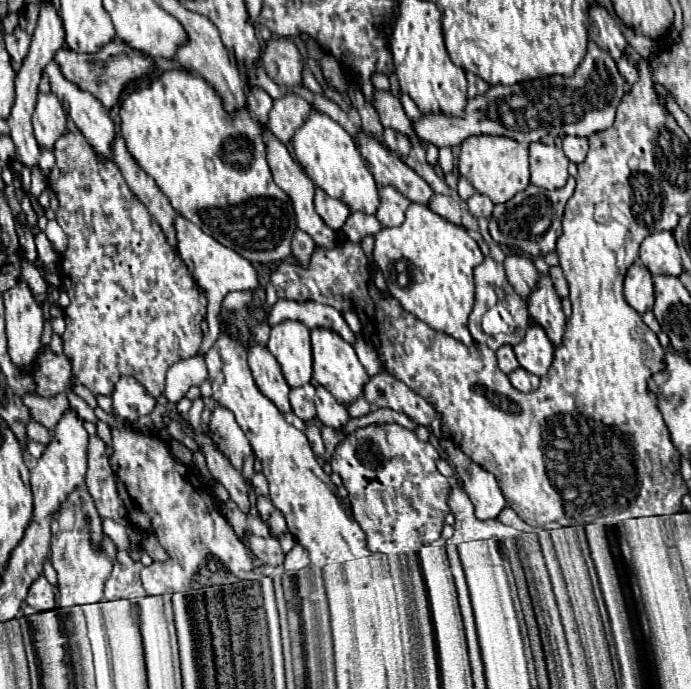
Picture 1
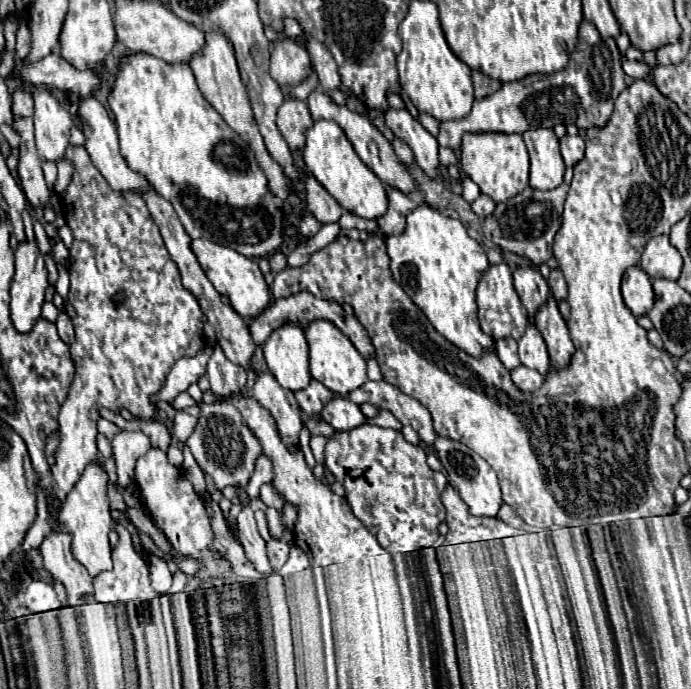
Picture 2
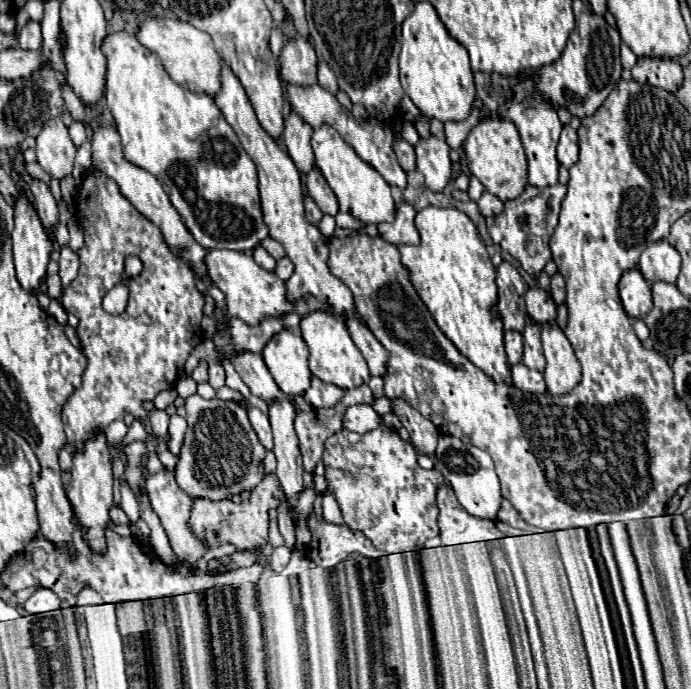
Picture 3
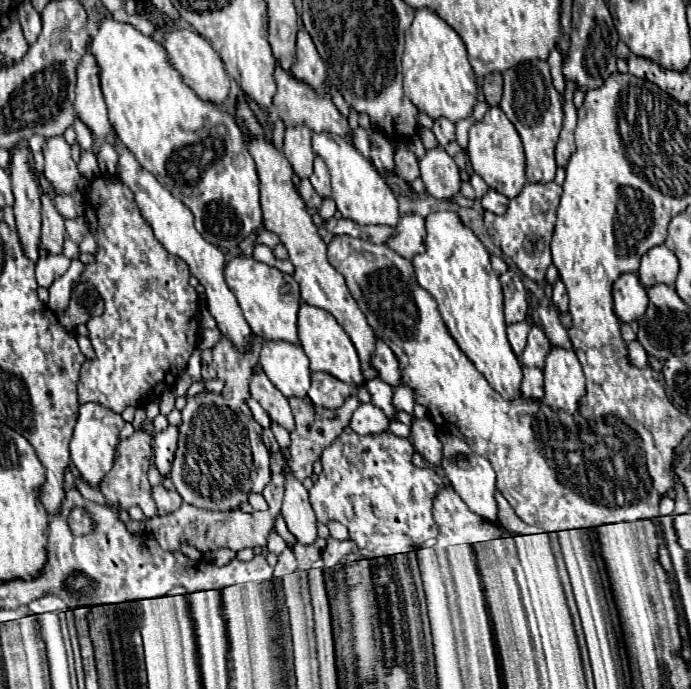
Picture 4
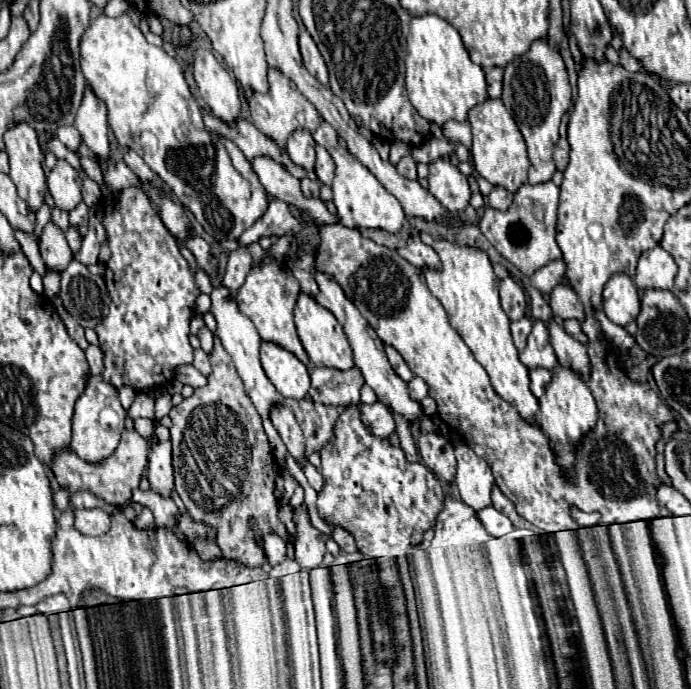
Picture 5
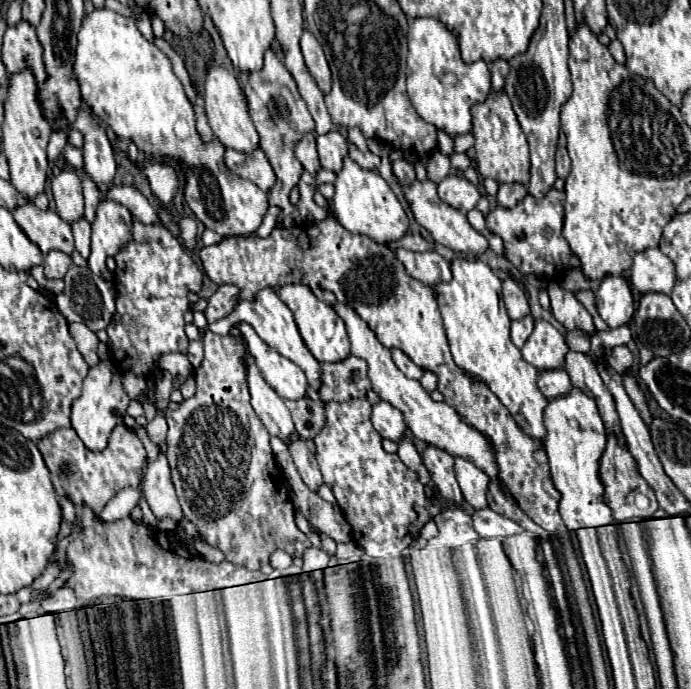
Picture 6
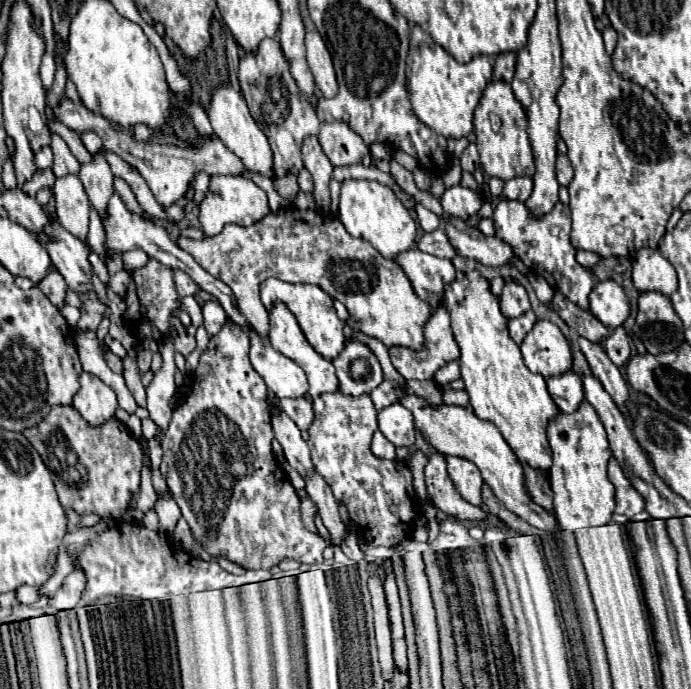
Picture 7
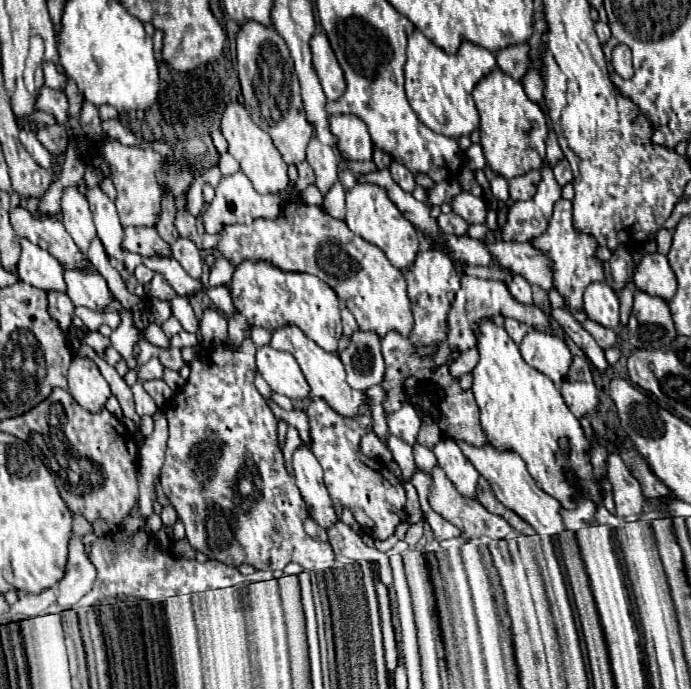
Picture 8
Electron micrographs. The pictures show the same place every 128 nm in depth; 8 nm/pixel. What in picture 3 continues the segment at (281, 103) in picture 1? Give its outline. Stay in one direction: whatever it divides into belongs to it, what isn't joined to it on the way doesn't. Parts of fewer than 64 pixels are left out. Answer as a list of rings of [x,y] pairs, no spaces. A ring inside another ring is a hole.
[[[290,114],[284,124],[284,144],[288,150],[288,156],[296,164],[298,172],[308,174],[314,166],[314,152],[310,146],[312,138],[312,126],[306,124],[298,114]]]

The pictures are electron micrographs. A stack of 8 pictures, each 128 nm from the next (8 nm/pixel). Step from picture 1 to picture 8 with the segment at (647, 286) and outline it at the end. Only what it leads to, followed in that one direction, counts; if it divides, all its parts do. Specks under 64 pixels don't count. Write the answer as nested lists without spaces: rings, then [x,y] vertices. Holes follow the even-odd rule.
[[[590,284],[584,290],[584,312],[590,320],[604,328],[618,328],[620,324],[618,294],[608,284]]]

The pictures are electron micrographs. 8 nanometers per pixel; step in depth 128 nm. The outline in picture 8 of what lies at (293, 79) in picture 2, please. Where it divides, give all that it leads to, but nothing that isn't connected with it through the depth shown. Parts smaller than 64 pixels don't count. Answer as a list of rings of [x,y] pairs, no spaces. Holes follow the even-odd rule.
[[[324,32],[314,34],[310,46],[312,46],[312,56],[314,56],[314,68],[320,76],[320,84],[324,88],[326,98],[338,100],[346,90],[346,80],[326,34]]]

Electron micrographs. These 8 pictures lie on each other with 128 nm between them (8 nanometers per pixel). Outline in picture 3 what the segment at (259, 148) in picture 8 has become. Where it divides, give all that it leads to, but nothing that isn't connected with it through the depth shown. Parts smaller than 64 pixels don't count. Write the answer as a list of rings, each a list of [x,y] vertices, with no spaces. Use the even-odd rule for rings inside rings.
[[[146,18],[140,24],[140,30],[136,36],[146,48],[158,54],[158,58],[162,60],[166,72],[172,76],[174,82],[198,94],[216,96],[220,92],[220,56],[212,44],[212,38],[206,32],[182,20]]]

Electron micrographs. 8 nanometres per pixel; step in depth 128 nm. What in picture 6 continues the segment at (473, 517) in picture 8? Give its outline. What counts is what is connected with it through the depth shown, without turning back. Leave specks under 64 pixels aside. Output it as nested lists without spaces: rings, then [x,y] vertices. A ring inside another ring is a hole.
[[[428,446],[422,454],[422,460],[424,460],[424,466],[428,468],[428,472],[432,476],[432,482],[436,486],[438,494],[446,502],[460,506],[464,498],[462,498],[460,486],[458,486],[456,476],[454,476],[454,458],[440,448]]]

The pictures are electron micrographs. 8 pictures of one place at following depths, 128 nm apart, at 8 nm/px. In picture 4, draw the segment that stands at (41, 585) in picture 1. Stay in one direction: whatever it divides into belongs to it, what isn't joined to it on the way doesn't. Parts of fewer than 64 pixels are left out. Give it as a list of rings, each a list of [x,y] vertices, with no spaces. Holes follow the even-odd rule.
[[[42,596],[40,600],[34,600],[28,604],[28,608],[32,610],[32,614],[42,614],[42,612],[64,612],[68,610],[68,606],[58,598],[58,596]]]

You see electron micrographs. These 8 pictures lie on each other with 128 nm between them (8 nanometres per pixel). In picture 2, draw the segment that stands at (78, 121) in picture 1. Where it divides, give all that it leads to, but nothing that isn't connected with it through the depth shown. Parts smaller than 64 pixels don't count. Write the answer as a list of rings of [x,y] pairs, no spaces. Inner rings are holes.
[[[88,96],[88,98],[84,98],[84,100],[80,102],[80,126],[82,126],[84,134],[86,134],[86,150],[88,150],[88,154],[90,154],[90,158],[92,158],[92,162],[94,162],[94,166],[102,172],[102,176],[108,180],[108,184],[112,186],[112,190],[116,190],[116,192],[132,190],[132,192],[136,192],[136,194],[144,194],[144,192],[152,190],[150,182],[148,182],[142,174],[138,174],[138,172],[134,172],[132,168],[128,168],[126,160],[120,156],[116,126],[114,126],[114,122],[110,120],[110,116],[108,116],[108,112],[104,110],[104,106],[102,106],[98,100],[94,100],[92,96]]]

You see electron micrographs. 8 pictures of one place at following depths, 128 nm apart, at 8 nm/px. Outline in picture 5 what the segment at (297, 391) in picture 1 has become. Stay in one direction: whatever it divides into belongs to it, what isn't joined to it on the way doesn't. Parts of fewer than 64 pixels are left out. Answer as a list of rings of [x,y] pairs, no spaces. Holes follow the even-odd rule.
[[[356,366],[350,370],[312,368],[310,376],[310,396],[314,402],[322,402],[326,406],[346,406],[360,402],[360,388],[364,386],[364,378]]]

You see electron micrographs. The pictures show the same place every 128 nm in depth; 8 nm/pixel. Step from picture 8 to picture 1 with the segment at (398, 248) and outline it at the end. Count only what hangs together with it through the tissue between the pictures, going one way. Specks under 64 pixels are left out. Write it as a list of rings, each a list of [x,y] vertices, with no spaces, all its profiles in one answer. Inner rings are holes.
[[[312,110],[304,126],[296,130],[292,146],[294,146],[294,158],[300,162],[306,176],[330,198],[342,200],[350,210],[376,214],[380,204],[376,182],[370,170],[366,168],[352,136],[338,122],[334,122],[330,116],[318,110]]]

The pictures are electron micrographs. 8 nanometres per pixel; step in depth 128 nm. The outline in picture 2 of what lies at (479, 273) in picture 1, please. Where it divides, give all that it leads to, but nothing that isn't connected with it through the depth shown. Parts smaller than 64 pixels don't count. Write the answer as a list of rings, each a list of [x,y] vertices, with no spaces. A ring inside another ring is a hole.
[[[506,262],[490,266],[482,276],[478,286],[478,318],[482,330],[496,340],[508,336],[518,340],[524,334],[524,328],[528,326],[528,314],[524,312],[524,306],[514,290],[512,270]],[[486,310],[510,310],[510,322],[486,322]]]

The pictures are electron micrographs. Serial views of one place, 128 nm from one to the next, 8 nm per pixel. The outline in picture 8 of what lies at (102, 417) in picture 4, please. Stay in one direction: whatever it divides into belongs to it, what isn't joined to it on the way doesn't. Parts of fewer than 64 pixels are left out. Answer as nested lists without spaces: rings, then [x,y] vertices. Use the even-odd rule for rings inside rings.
[[[74,354],[68,370],[68,392],[82,408],[88,408],[90,412],[104,408],[108,396],[112,394],[96,362],[78,354]]]

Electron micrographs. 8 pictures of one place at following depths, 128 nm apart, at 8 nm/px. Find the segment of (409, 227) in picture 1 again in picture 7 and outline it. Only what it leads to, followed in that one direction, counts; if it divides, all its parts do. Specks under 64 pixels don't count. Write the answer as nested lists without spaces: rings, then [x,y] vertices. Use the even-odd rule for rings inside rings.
[[[476,270],[464,274],[464,278],[454,280],[446,288],[444,306],[448,306],[448,310],[450,310],[452,330],[454,330],[456,342],[458,342],[460,352],[462,352],[460,354],[462,380],[464,380],[464,388],[466,388],[468,396],[470,396],[470,406],[472,406],[474,414],[480,420],[492,422],[524,464],[528,464],[534,470],[542,470],[544,476],[548,476],[550,466],[552,466],[552,450],[550,450],[548,440],[546,440],[546,426],[552,418],[556,418],[560,414],[560,408],[556,408],[552,396],[548,394],[546,380],[540,374],[534,374],[526,368],[518,344],[508,334],[508,326],[506,326],[508,320],[500,312],[500,306],[498,306],[494,294],[490,292],[488,280],[482,278]]]

